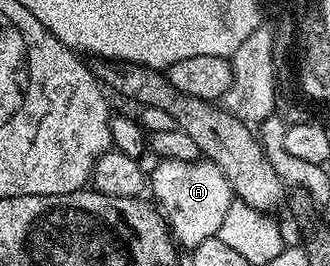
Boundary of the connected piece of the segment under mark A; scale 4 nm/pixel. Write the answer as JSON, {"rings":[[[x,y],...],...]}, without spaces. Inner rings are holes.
{"rings":[[[161,159],[153,175],[148,176],[147,187],[153,190],[152,202],[158,203],[172,238],[186,249],[197,247],[209,236],[216,236],[230,206],[235,203],[233,187],[214,163],[208,161],[179,161]]]}

